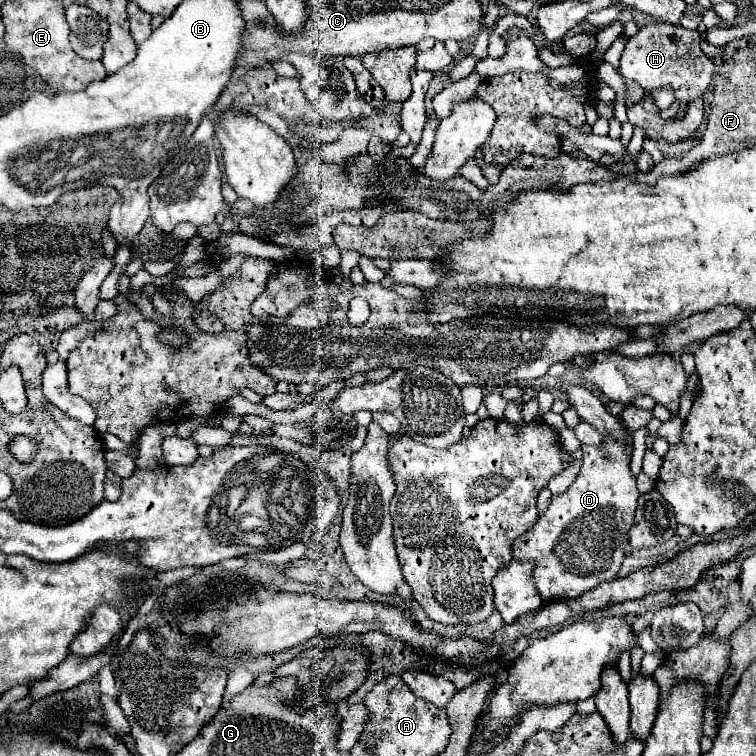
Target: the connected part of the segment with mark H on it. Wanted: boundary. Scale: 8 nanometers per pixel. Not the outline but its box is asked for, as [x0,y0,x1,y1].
[620,24,714,102]

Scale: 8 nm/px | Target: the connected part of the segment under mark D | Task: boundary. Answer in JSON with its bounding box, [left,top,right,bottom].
[514,436,640,602]

